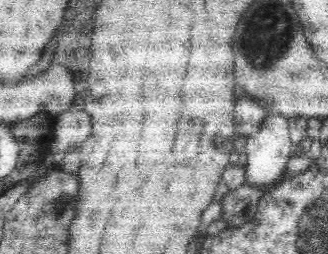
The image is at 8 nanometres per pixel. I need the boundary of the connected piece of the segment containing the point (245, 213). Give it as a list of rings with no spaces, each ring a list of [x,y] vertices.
[[[248,183],[243,184],[239,189],[229,189],[224,196],[219,197],[222,207],[221,219],[233,227],[249,223],[255,217],[259,200],[265,192],[267,189],[257,189]]]

